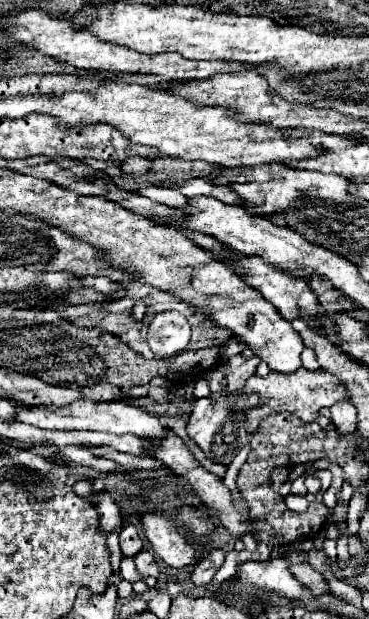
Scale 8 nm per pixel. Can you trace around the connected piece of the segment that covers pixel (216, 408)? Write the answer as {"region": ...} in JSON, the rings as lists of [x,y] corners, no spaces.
{"region":[[[251,357],[247,359],[241,367],[233,369],[229,373],[229,387],[225,393],[213,393],[205,399],[197,399],[193,405],[193,413],[187,419],[187,435],[191,437],[193,443],[201,447],[207,459],[213,463],[229,465],[235,455],[249,443],[249,433],[245,431],[245,419],[247,419],[247,405],[257,405],[257,395],[251,395],[249,399],[243,397],[243,385],[245,381],[257,371],[261,359]]]}

